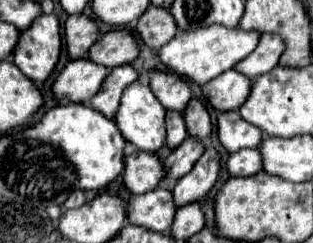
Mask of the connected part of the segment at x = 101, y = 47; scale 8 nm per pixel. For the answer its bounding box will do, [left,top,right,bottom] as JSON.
[89,29,137,69]

